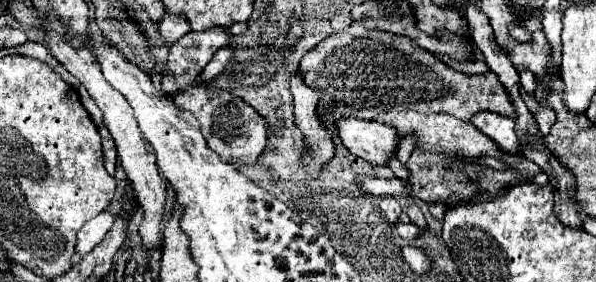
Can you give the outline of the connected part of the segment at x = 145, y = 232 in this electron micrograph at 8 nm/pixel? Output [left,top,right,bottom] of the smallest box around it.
[46,37,168,257]

